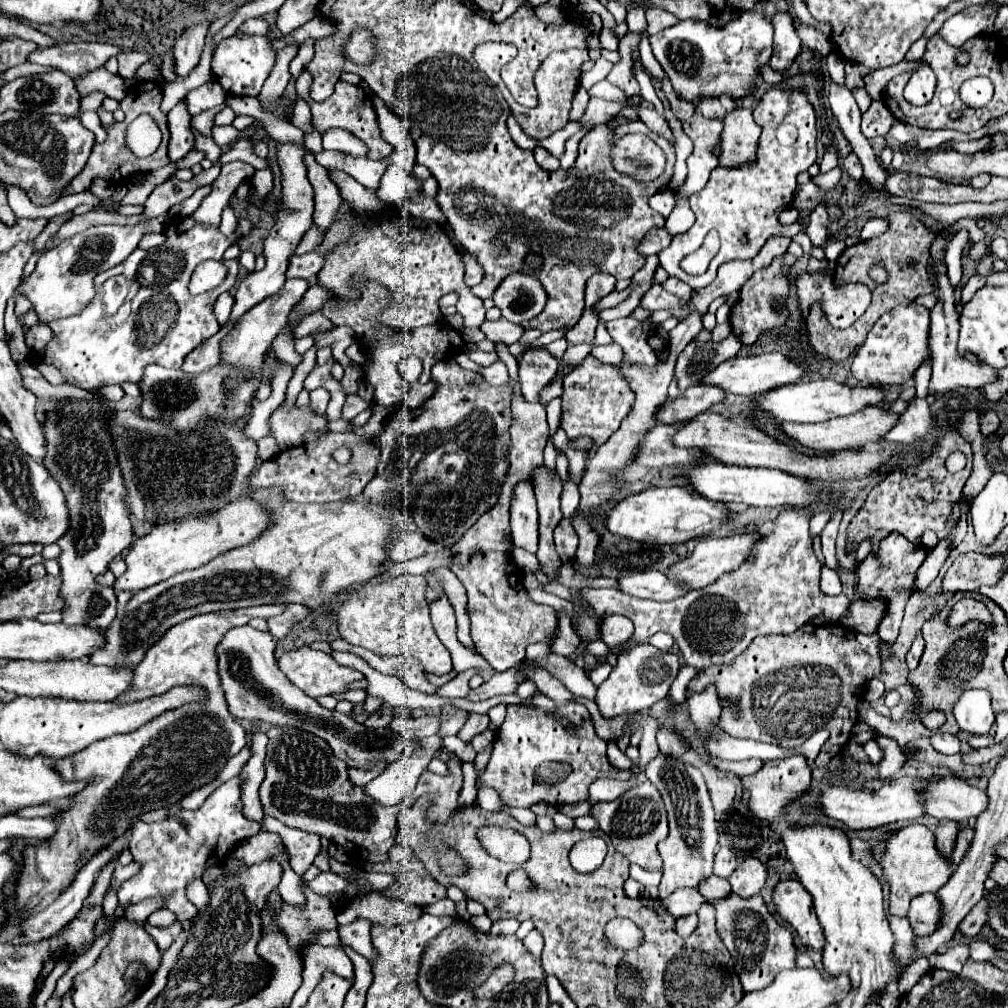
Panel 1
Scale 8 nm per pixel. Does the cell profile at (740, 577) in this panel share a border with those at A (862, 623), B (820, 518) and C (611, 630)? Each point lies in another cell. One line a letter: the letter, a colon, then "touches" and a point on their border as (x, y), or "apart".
A: touches (847, 613)
B: touches (809, 526)
C: touches (626, 617)

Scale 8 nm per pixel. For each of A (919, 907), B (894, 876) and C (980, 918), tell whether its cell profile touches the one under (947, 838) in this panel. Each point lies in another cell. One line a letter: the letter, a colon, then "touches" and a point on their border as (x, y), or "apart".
A: apart
B: touches (936, 848)
C: apart

